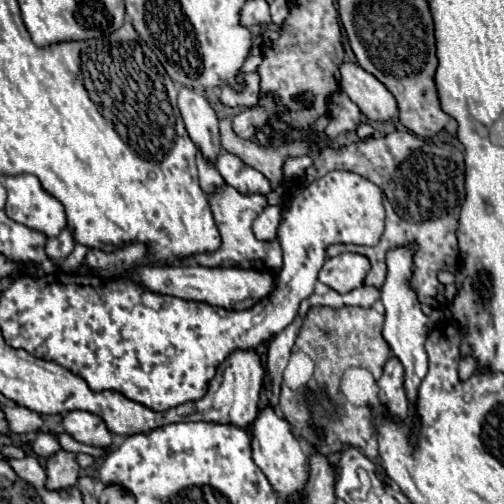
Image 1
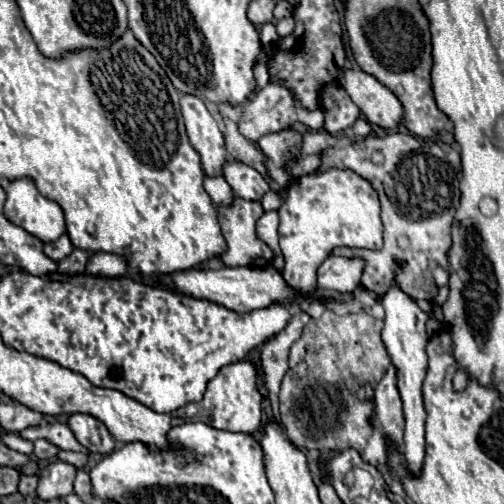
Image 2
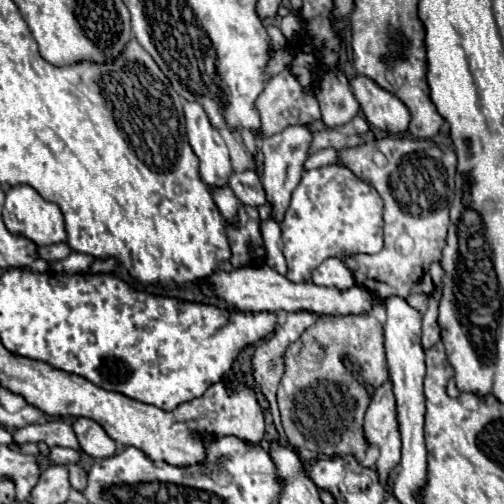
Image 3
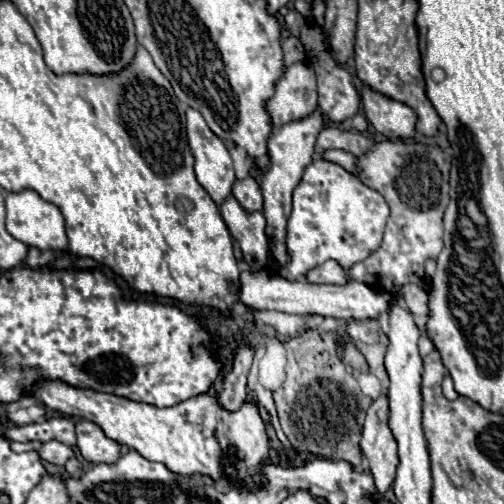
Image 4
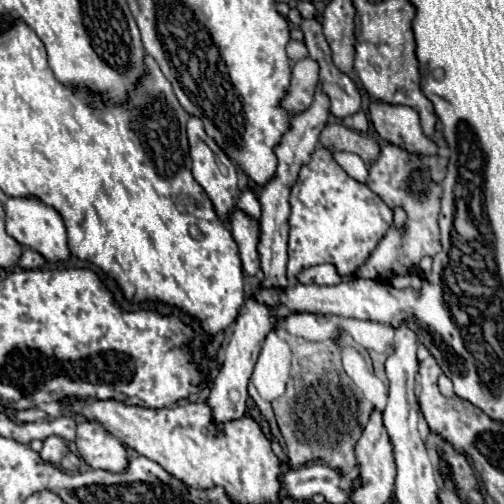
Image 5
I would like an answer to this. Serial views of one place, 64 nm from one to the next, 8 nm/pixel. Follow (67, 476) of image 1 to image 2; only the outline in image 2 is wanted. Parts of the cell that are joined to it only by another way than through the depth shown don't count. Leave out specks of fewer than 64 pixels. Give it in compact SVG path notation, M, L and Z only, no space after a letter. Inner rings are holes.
M56 458L42 470L36 492L42 500L54 500L56 496L66 496L68 492L72 492L74 478L76 478L76 466Z

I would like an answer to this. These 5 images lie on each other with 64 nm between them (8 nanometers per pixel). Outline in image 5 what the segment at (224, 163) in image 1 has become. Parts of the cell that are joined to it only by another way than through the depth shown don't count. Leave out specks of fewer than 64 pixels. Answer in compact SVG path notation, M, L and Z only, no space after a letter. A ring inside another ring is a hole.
M246 188L246 190L240 192L238 204L240 204L240 208L244 208L244 212L248 212L250 216L260 218L260 202L258 202L258 196L256 196L256 192L254 192L252 188Z

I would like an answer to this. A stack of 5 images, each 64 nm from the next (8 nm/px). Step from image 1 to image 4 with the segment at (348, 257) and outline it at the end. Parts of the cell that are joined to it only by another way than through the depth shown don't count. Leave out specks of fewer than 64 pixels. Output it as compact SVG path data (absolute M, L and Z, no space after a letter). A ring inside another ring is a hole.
M328 260L316 266L314 270L310 270L306 274L306 280L312 284L346 284L348 276L346 270L336 260Z

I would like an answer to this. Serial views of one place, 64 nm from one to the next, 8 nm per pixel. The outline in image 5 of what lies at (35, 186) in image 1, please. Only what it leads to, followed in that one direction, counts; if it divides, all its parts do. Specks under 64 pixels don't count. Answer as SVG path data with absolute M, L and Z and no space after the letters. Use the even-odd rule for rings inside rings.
M22 196L22 198L8 198L4 208L6 208L6 232L22 246L40 252L48 262L60 262L70 256L64 220L52 206L44 204L34 196Z

